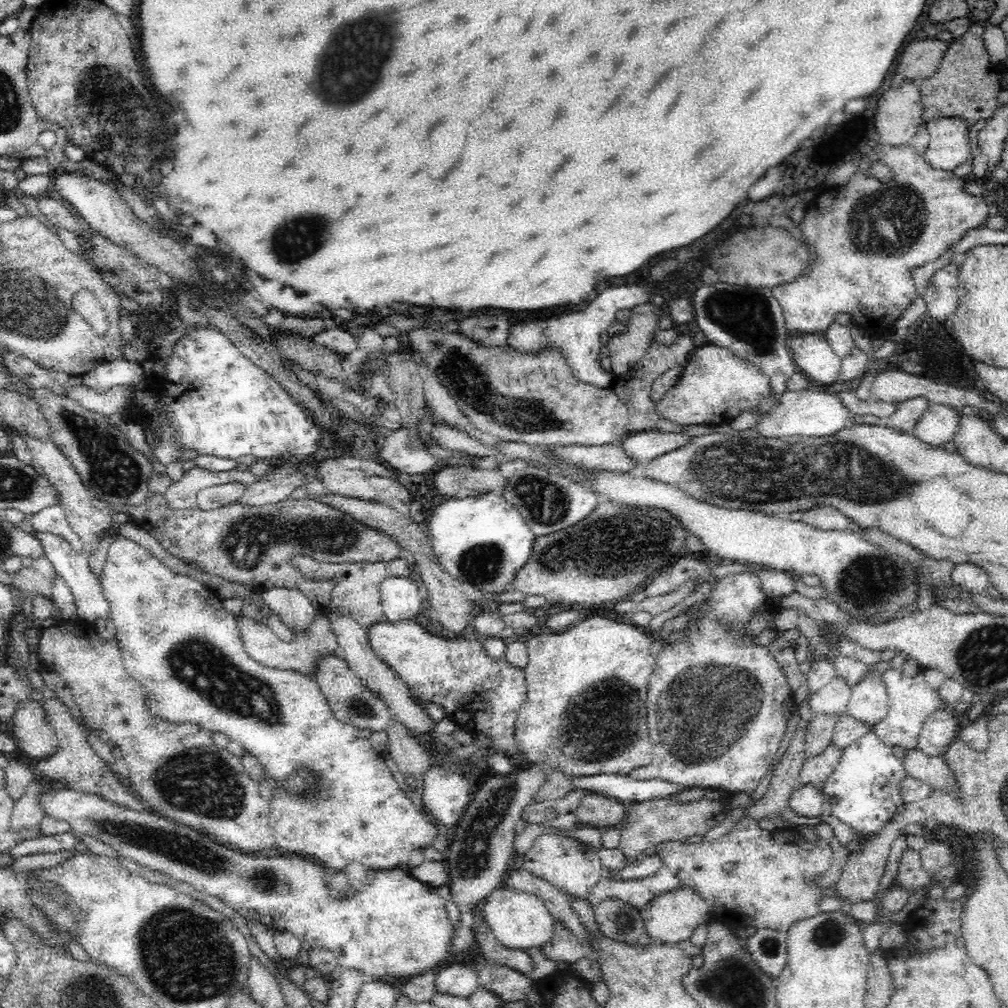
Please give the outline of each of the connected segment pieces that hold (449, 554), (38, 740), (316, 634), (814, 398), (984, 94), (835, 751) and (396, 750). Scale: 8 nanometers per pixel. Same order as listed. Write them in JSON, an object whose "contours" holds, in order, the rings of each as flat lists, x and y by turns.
{"contours":[[[500,494,446,500,434,508,430,538,434,554,446,574,452,574,462,584,474,584,482,594,492,596,512,590,512,580,528,562,536,542,536,536,530,532,518,510]],[[34,700,20,702,20,706,16,706,12,736,16,738,18,748,32,758,48,760,58,750,58,734,48,720,44,706]],[[320,610,316,614,314,622,310,624,310,628,306,632,296,634,296,638,292,642,282,642,270,630,270,626,264,620,260,620,260,618,246,618,244,614,238,618,238,632,242,636,244,652,250,658,254,658,256,662,260,662,264,666,278,668,278,670,292,670,292,672,298,672,302,676,312,676,316,672,318,658,326,658,326,656,332,656,332,654,340,654,338,640,334,636,334,632,330,630,330,620,324,614,320,614]],[[786,390,780,394,780,404,772,410,770,416,764,416,758,420,754,430,762,438,790,438,790,436,802,436,802,438,826,438,832,436,850,424,854,424,854,414,840,402,838,396,830,396,826,392,818,390]],[[980,24,972,26,962,38,958,38,954,44,950,44,950,48,944,52,944,58,936,70,936,74,932,78,926,80,918,80,920,84,920,94,922,94,922,120,924,124,930,120,938,120,938,118,964,118,970,124,976,124,978,120,990,120,996,112,998,104,998,94,1002,90,1002,72,1006,72,1006,66,998,66,992,62,992,58,988,56,986,48,984,48,984,34,982,30,986,28,978,28]],[[830,744,822,754,808,758,800,770,800,784,814,784,816,788,822,788,822,782,838,768,838,762,842,758,842,750]],[[392,718,390,724,386,726,386,732,390,734,392,740,390,756,396,760,402,776,412,776,414,780,426,776,426,772,432,768,430,758,426,750,418,744,418,740,412,738,408,728]]]}

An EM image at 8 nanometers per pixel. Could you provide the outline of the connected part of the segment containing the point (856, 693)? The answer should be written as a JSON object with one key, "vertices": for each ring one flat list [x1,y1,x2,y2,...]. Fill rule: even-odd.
{"vertices":[[890,662,874,664,874,674,868,674,862,682,852,688,852,698,848,702,848,716,860,720,862,724,876,726,880,724,890,712,890,698,888,690,878,672,890,670]]}

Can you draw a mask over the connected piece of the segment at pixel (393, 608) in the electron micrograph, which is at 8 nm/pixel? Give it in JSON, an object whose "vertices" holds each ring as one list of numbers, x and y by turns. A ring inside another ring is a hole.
{"vertices":[[386,578,380,584,380,598,386,622,410,622,422,612,420,584,406,578]]}

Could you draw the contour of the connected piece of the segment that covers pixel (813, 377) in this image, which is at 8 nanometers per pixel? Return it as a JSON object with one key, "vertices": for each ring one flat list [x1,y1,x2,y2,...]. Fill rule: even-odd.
{"vertices":[[802,334,788,340,796,368,808,376,810,382,832,384,840,376,842,358,838,358,828,344,826,334]]}

